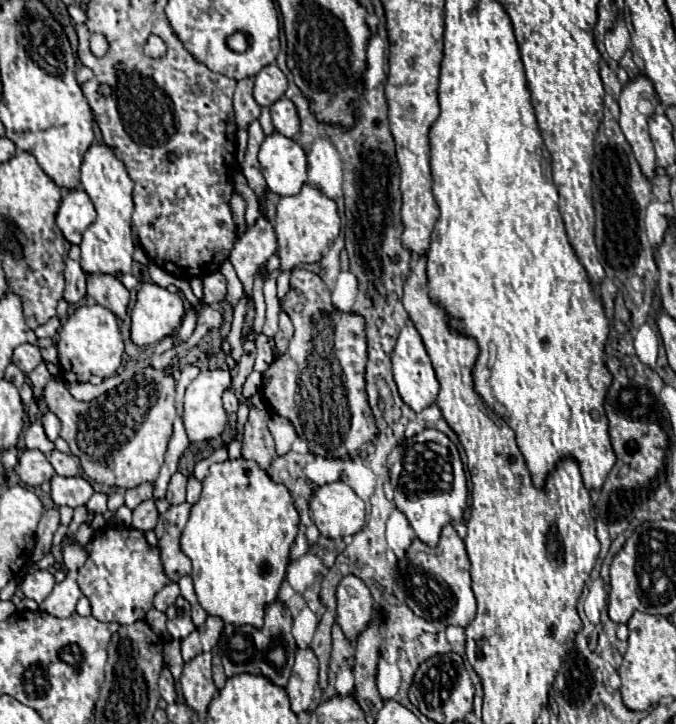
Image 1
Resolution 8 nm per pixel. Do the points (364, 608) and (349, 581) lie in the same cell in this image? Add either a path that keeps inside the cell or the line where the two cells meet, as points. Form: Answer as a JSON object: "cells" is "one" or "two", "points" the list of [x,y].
{"cells":"one","points":[[361,591]]}

